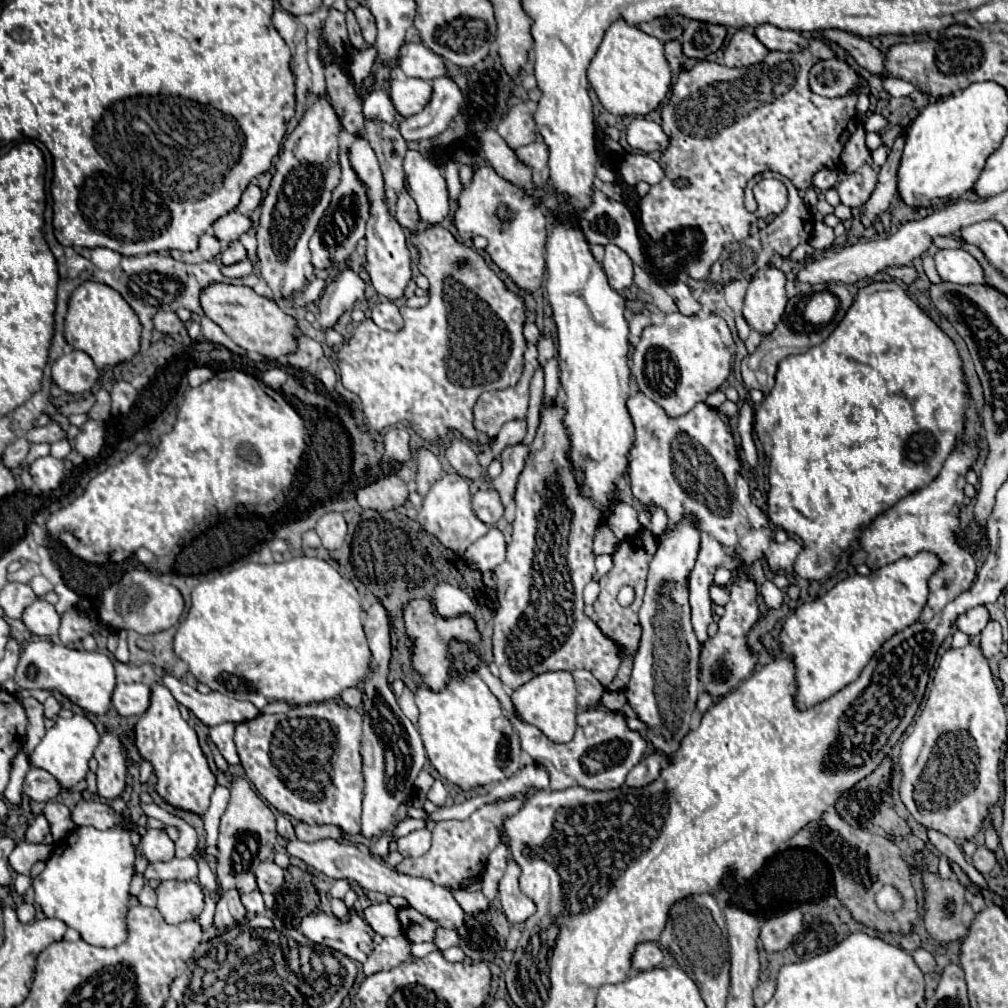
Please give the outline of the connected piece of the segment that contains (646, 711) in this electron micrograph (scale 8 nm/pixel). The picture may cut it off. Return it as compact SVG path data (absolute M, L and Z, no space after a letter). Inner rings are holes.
M683 520L675 530L659 536L657 552L649 564L647 590L639 612L643 636L633 658L631 682L625 696L637 716L649 726L647 740L665 756L671 756L689 732L691 714L699 696L697 666L701 644L689 620L689 574L699 552L699 528L693 520Z

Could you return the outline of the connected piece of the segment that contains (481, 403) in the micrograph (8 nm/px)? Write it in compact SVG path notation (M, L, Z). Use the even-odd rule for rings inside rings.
M527 344L525 370L517 386L497 392L485 392L475 404L475 426L487 436L497 436L501 426L509 420L521 420L527 416L529 382L537 368L537 346Z

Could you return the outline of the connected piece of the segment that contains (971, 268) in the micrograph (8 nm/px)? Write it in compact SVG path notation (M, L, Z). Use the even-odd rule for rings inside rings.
M943 248L933 254L941 280L955 284L985 284L981 264L965 250Z

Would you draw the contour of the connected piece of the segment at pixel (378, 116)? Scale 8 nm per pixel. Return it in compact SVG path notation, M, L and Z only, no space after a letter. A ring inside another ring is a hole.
M373 90L363 100L363 116L367 120L383 120L393 124L397 110L393 110L393 102L389 102L389 94L383 90Z

